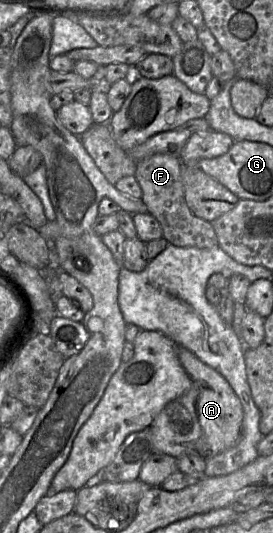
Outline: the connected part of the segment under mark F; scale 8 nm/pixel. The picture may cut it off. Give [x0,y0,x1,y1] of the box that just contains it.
[135,153,218,249]

